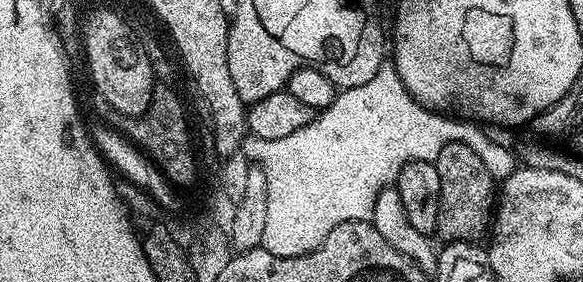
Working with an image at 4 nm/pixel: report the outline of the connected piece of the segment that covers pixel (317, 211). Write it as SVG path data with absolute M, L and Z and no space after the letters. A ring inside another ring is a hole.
M384 62L377 74L369 78L369 82L342 89L335 101L322 109L308 124L301 126L301 130L293 130L293 134L285 138L252 139L250 159L263 168L268 183L268 209L262 247L278 256L304 256L325 242L333 226L341 226L341 222L350 220L370 221L377 194L381 194L383 188L394 185L406 164L414 160L433 162L437 154L441 154L441 150L445 150L445 146L454 140L477 150L477 154L481 154L481 162L485 162L495 181L502 182L515 172L517 156L512 149L511 153L505 145L490 140L479 129L482 127L478 123L463 118L446 120L443 116L446 115L442 111L417 103L409 90L405 90L405 82L401 82L394 63Z

